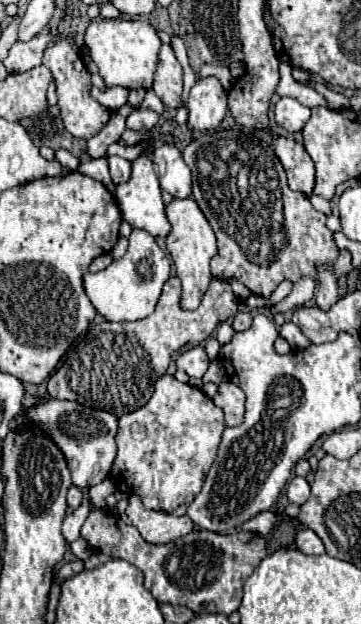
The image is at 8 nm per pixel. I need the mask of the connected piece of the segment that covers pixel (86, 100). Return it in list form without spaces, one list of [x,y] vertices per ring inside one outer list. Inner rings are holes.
[[[62,38],[60,42],[46,48],[42,64],[52,70],[52,78],[56,82],[56,94],[58,94],[58,108],[60,108],[60,116],[62,116],[66,130],[74,138],[90,140],[92,136],[96,136],[106,126],[106,122],[110,120],[110,110],[100,106],[98,102],[94,102],[90,98],[90,88],[92,88],[90,74],[80,60],[78,46],[70,38]]]

